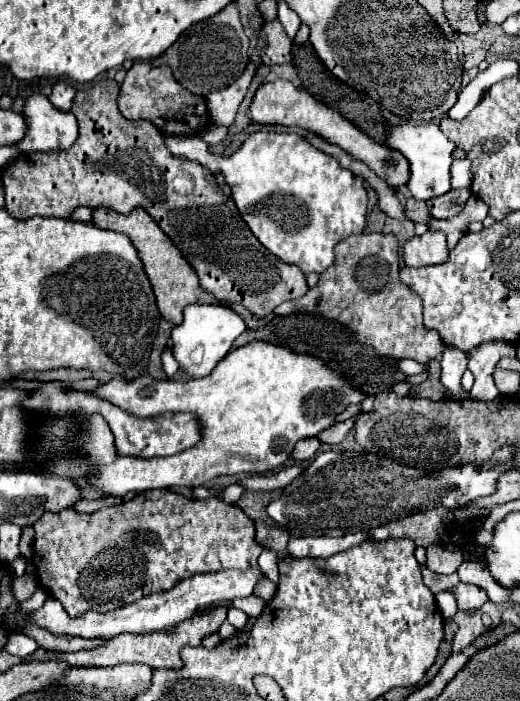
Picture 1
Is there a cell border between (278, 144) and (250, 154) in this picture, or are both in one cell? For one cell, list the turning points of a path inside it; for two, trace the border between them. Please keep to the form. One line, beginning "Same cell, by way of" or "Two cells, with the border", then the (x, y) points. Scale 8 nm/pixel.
Same cell, by way of (264, 158)

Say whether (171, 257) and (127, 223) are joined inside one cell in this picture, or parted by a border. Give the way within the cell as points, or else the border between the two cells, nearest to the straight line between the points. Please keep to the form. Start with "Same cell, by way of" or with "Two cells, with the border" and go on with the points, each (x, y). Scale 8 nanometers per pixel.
Same cell, by way of (153, 235)

